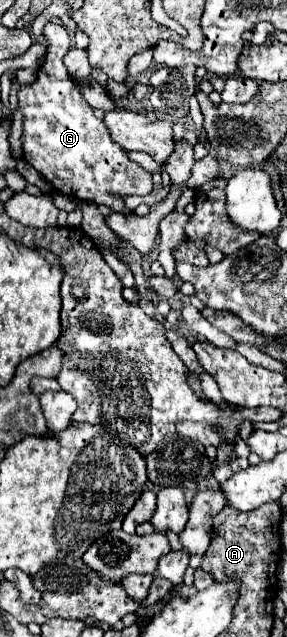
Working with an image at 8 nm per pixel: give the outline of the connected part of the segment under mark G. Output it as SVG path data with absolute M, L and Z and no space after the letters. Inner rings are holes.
M48 23L44 27L44 39L50 41L42 71L36 75L36 81L32 85L24 85L18 93L18 107L24 113L24 159L58 191L64 193L72 199L80 201L92 201L96 205L104 205L116 213L129 214L122 199L112 197L110 193L120 193L120 195L148 195L152 191L152 175L142 169L138 163L130 161L128 155L112 141L110 129L104 125L104 121L96 119L92 113L92 107L88 101L82 97L78 85L74 83L72 75L66 71L66 65L62 63L64 55L70 49L70 33L66 31L64 25L60 23Z

